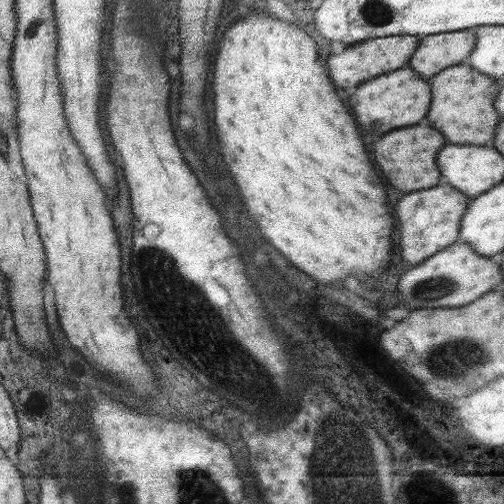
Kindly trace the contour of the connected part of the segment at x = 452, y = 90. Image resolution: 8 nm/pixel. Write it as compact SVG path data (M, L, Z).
M465 62L449 66L434 76L432 82L432 106L428 112L428 120L436 130L440 130L448 142L452 144L488 145L495 138L500 116L494 108L494 98L502 84L492 76L486 76L474 70Z

